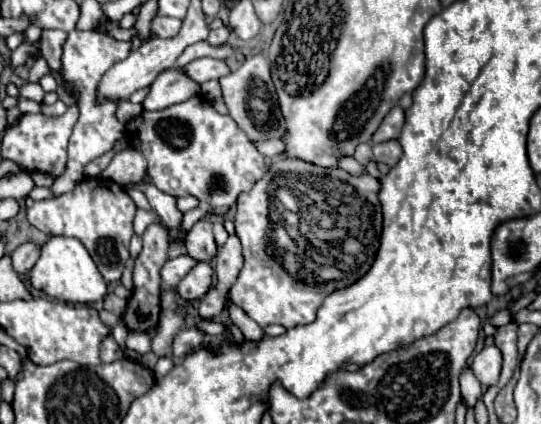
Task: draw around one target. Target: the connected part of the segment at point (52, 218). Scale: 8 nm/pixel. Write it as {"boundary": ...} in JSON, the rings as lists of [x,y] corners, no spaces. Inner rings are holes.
{"boundary":[[[82,180],[74,190],[62,194],[60,198],[40,200],[28,208],[28,222],[50,236],[72,236],[78,238],[92,260],[96,262],[100,274],[106,282],[118,282],[128,260],[128,244],[132,238],[132,220],[136,214],[136,204],[130,200],[126,190],[112,180]]]}

